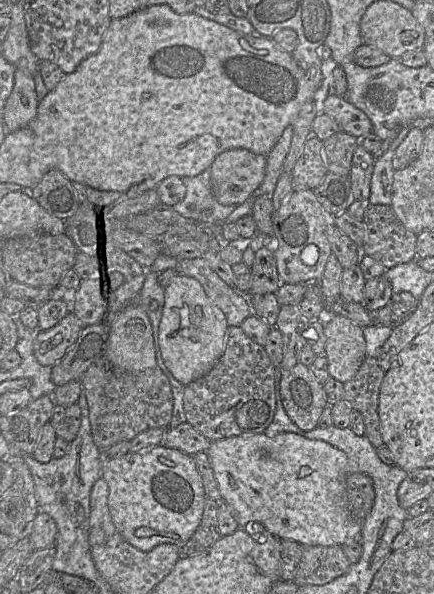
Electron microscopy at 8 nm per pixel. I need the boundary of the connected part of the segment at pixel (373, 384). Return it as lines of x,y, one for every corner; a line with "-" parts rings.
367,356
355,376
344,383
344,399
362,415
366,436
376,449
384,445
378,405
385,373
376,358

